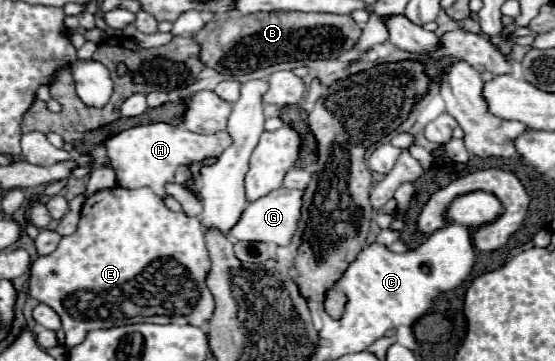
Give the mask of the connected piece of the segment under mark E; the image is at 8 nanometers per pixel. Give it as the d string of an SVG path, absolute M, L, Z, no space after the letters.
M111 187L111 189L103 189L95 195L89 195L83 203L81 209L81 219L77 225L77 231L73 235L61 237L59 247L45 257L39 257L31 263L29 267L29 295L33 299L37 299L39 303L49 305L61 319L61 329L65 331L65 345L79 345L85 339L85 333L89 333L89 329L109 329L109 327L119 327L119 325L131 325L131 323L177 323L177 325L195 325L195 327L203 327L209 317L213 315L213 295L209 293L207 285L205 285L205 269L209 269L209 259L205 253L205 239L201 233L203 225L197 217L191 217L183 211L171 211L165 207L163 197L155 195L149 187L139 187L139 189L125 189L125 187Z

